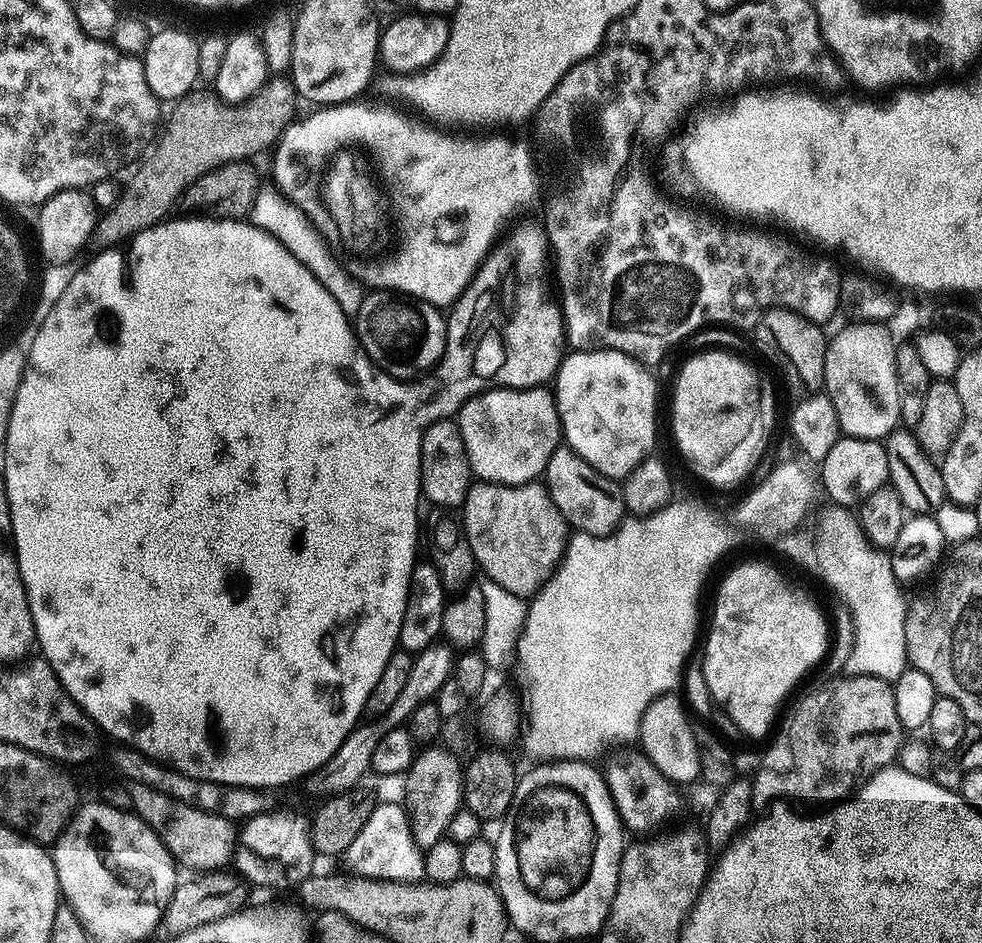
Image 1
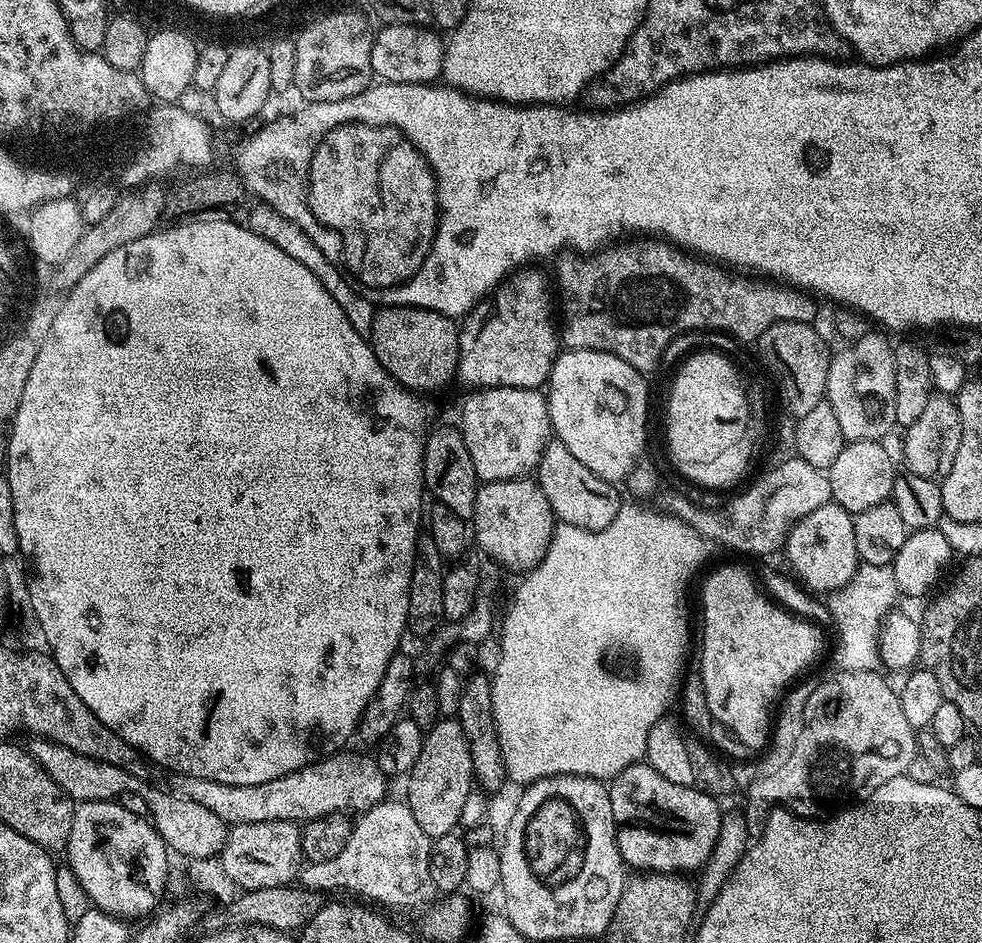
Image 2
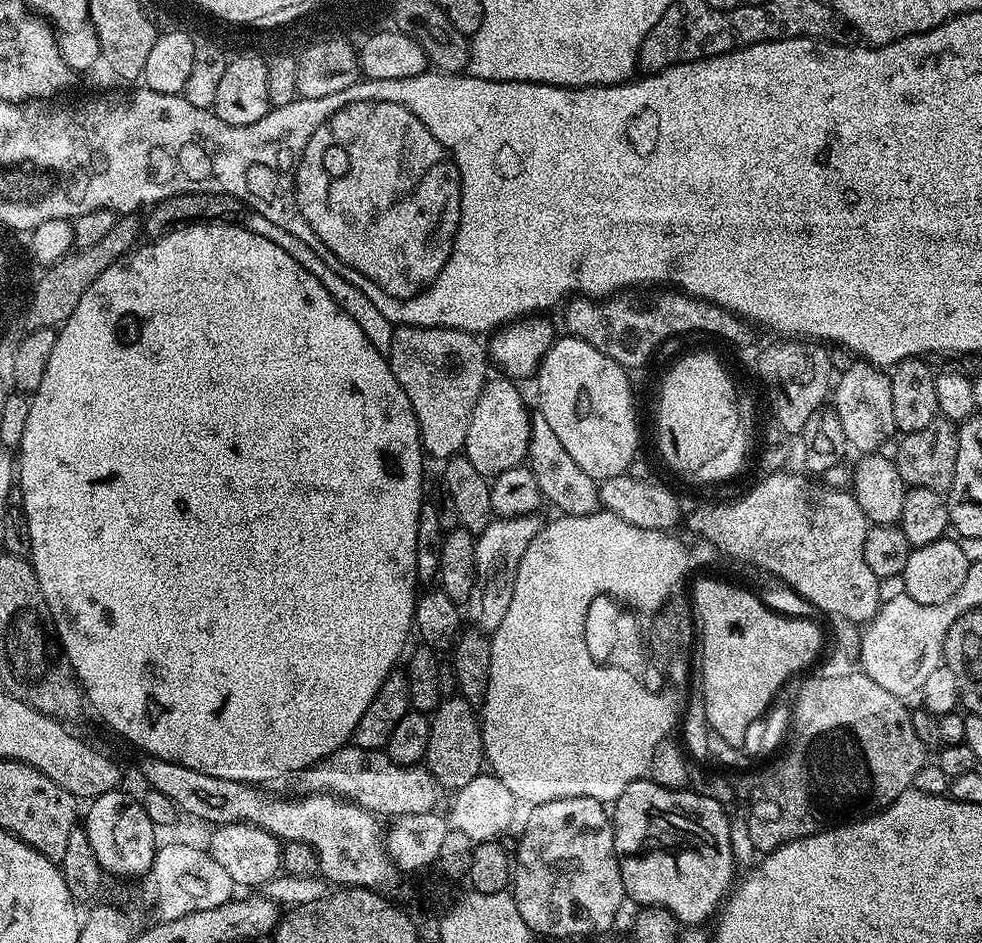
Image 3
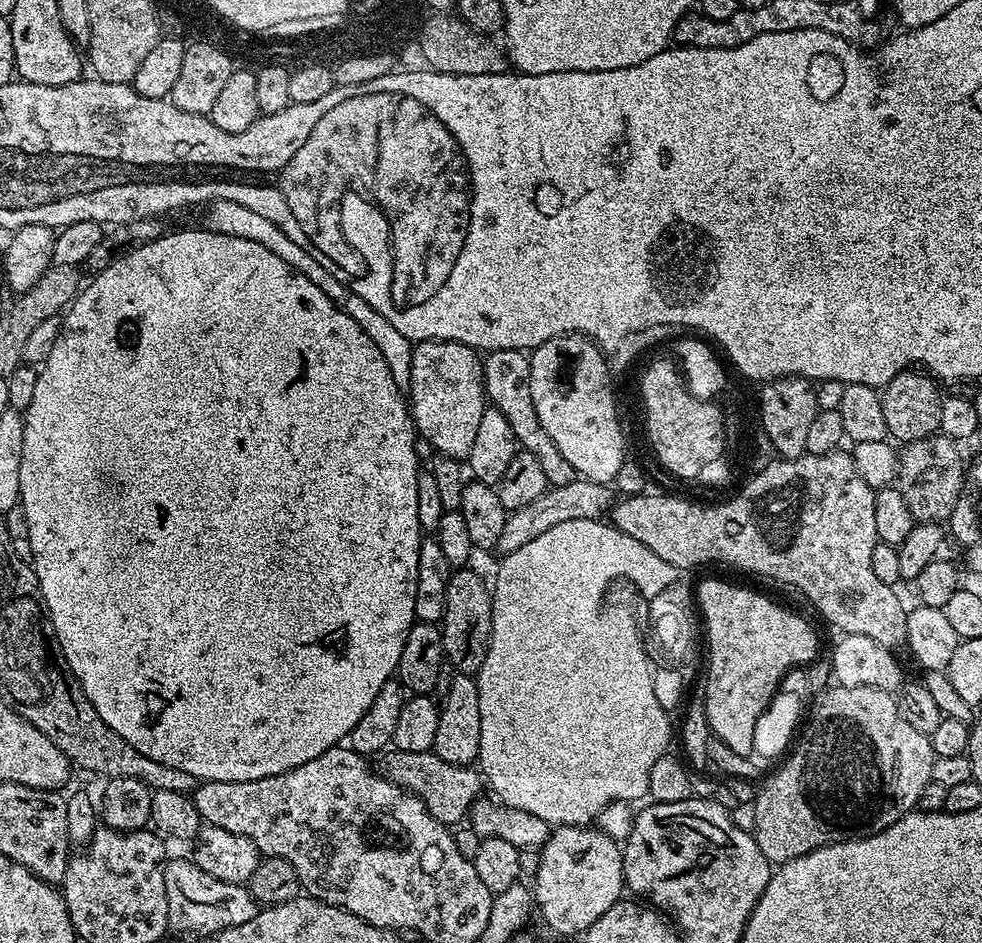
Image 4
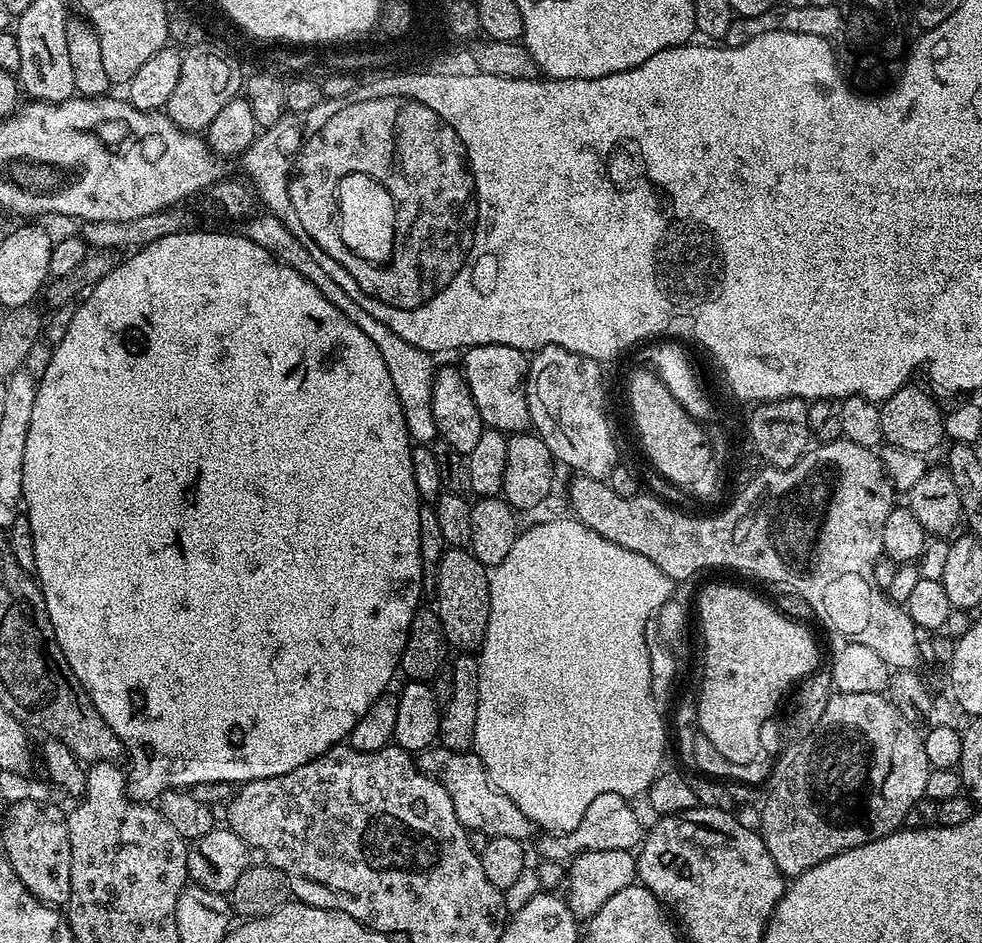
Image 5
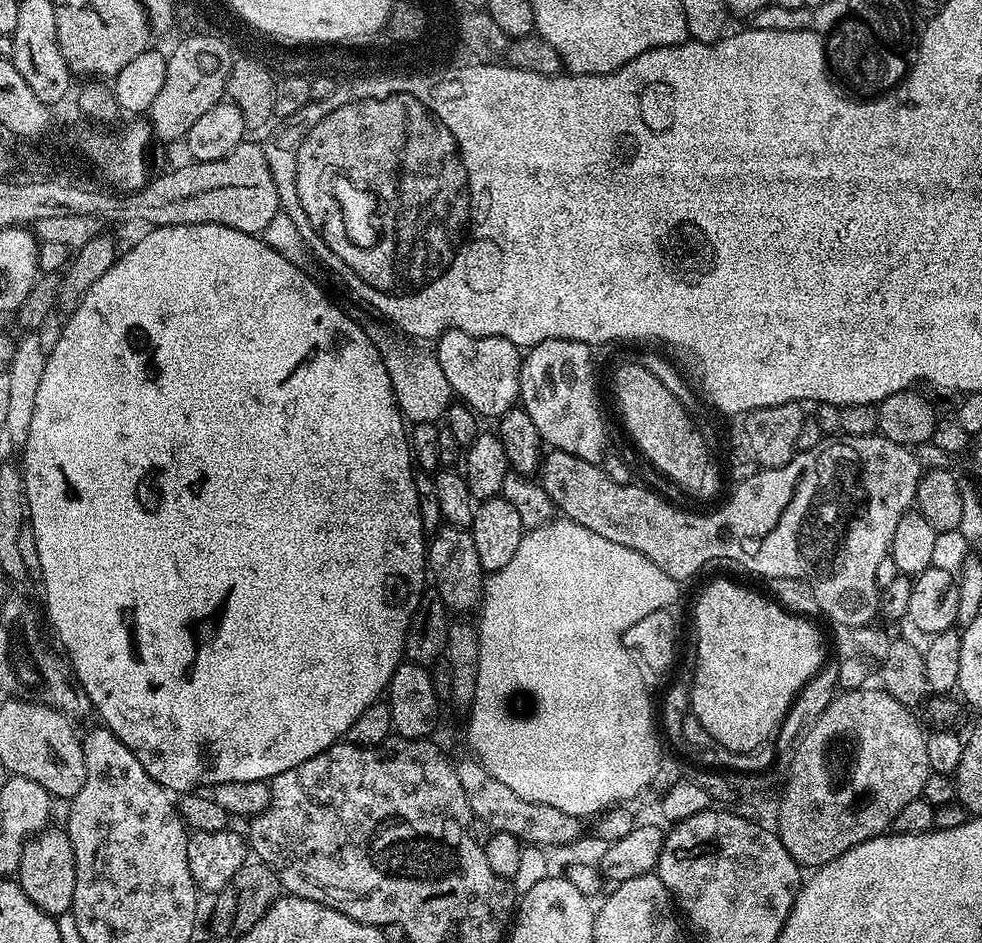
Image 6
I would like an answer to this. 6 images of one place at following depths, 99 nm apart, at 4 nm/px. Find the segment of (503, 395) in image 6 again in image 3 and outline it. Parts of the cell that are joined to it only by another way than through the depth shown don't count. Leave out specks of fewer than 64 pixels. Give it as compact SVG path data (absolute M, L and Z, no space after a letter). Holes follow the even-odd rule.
M539 414L532 416L530 426L530 442L526 467L534 474L534 482L538 482L538 490L545 501L548 500L557 509L557 513L566 516L589 516L601 507L598 482L570 458L570 453L562 447L562 441L554 434L554 429L546 418Z

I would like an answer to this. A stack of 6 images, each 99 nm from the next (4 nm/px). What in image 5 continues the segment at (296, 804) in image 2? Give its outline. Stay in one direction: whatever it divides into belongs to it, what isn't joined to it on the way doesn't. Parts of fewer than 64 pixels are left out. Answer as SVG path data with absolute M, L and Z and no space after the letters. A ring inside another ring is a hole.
M433 746L419 753L418 763L427 776L434 778L446 790L446 794L450 794L450 802L454 804L454 814L458 814L458 822L462 822L464 828L481 831L489 837L505 836L521 842L533 839L532 820L528 817L531 815L521 805L515 804L505 792L496 788L496 783L488 777L488 771L485 770L475 751L456 752L452 748Z

